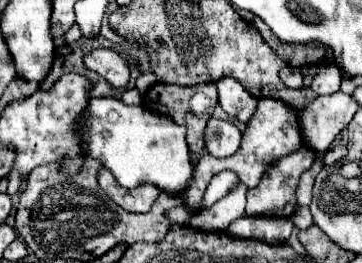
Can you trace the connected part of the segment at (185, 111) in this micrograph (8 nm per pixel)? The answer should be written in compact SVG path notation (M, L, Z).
M157 83L147 91L147 105L149 109L169 115L177 125L187 127L187 145L191 153L201 153L205 147L203 131L207 121L211 119L211 113L217 105L217 87L215 83L209 85L195 85L195 87L179 87L179 85L163 85Z

